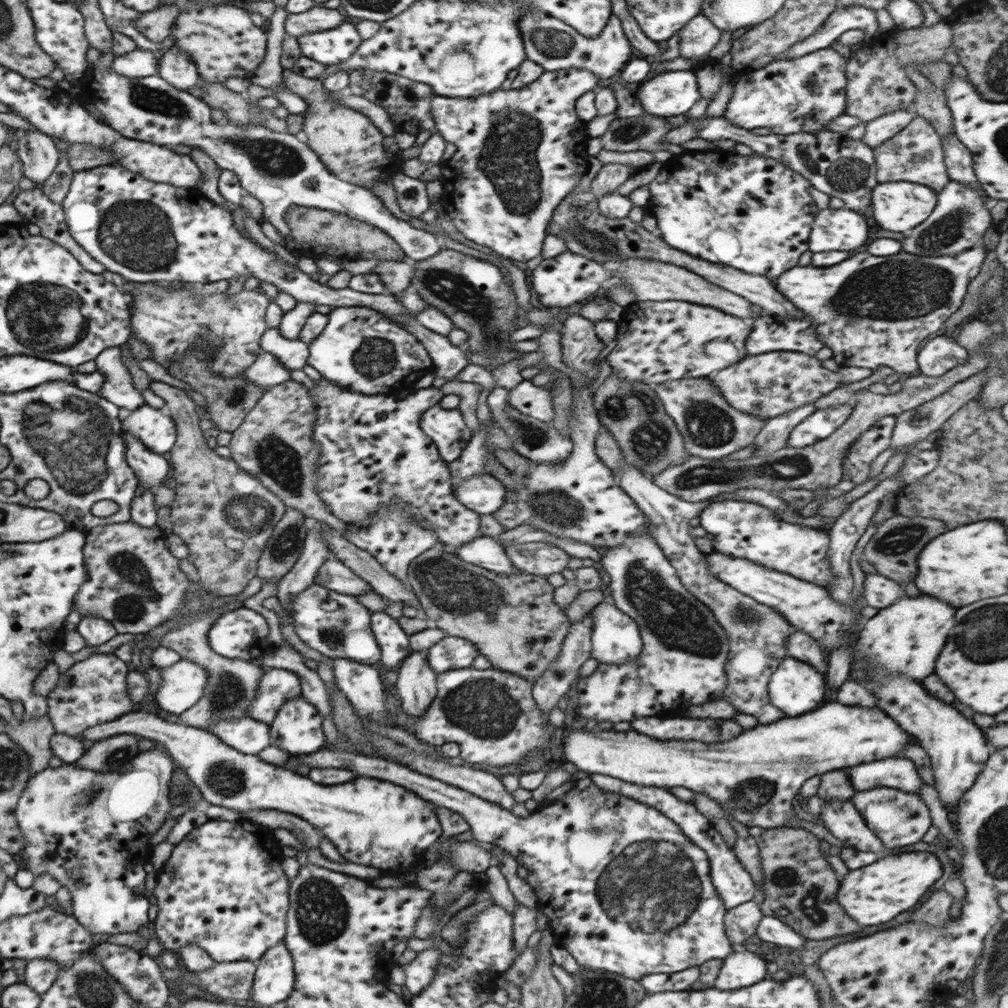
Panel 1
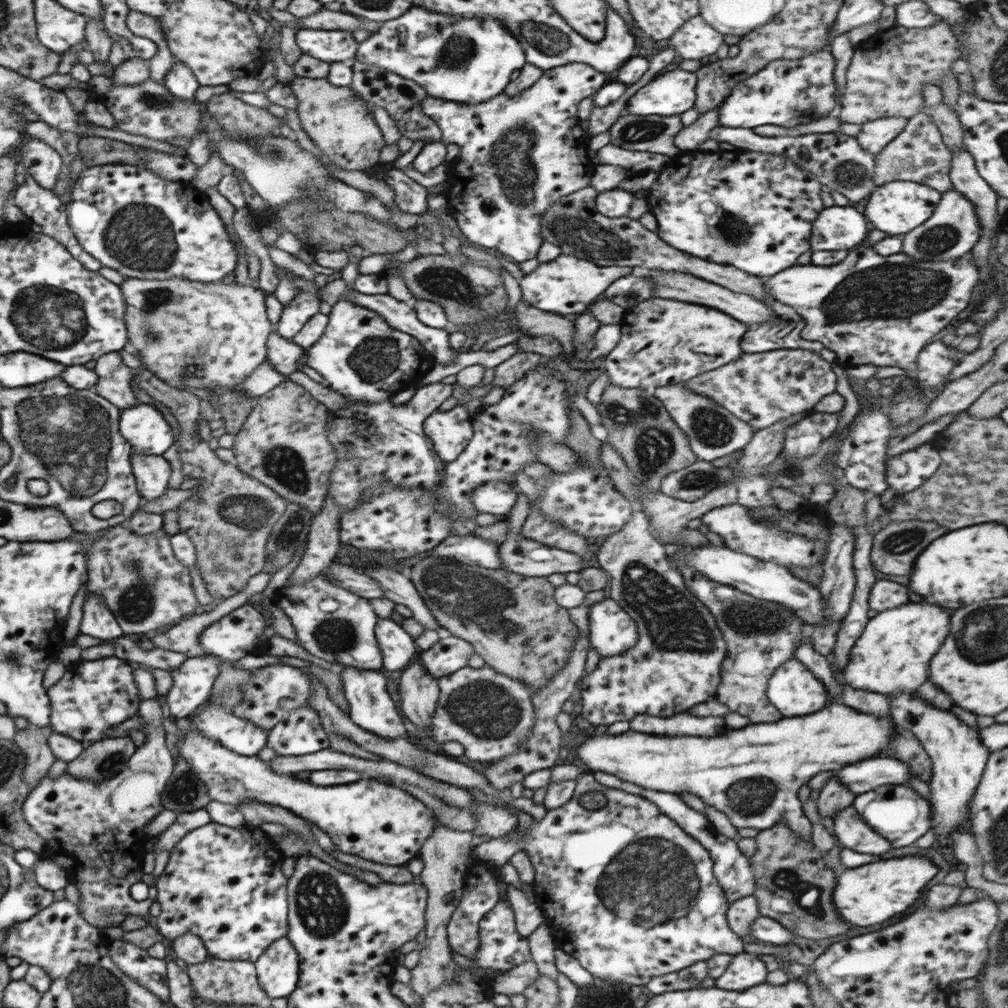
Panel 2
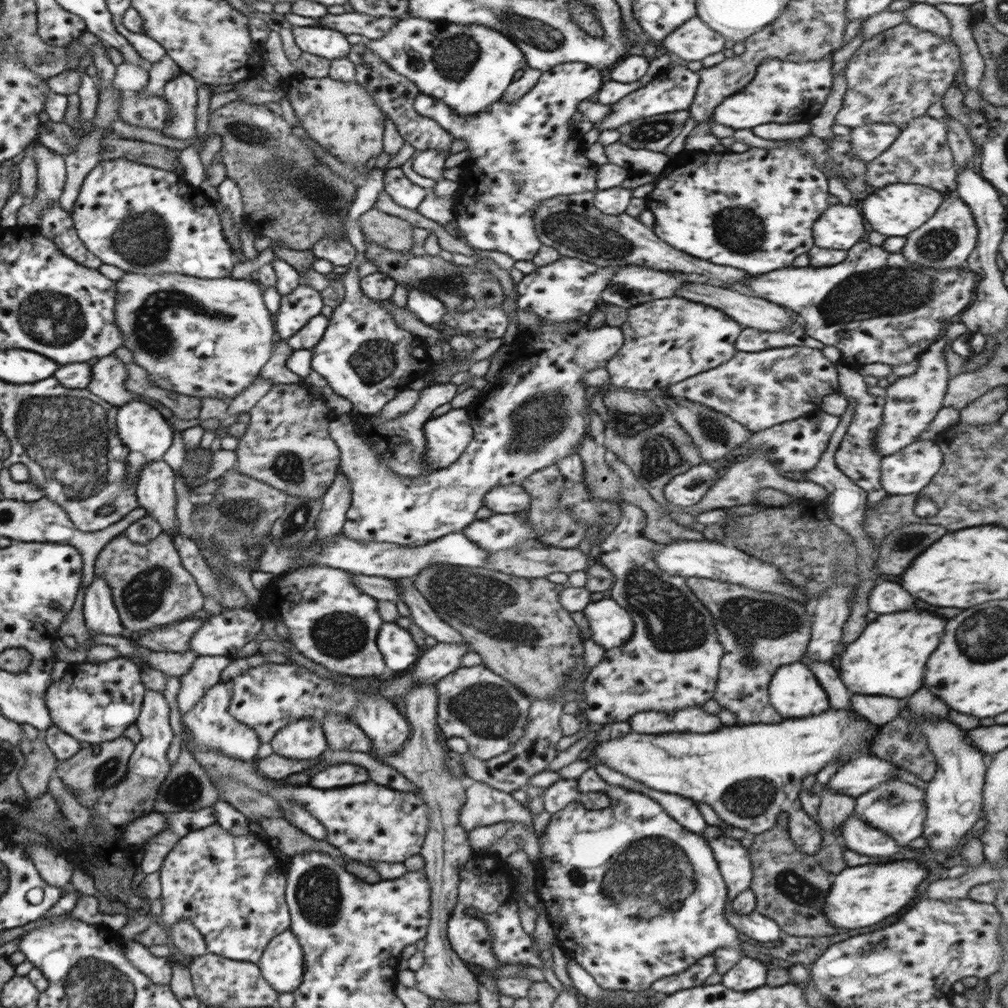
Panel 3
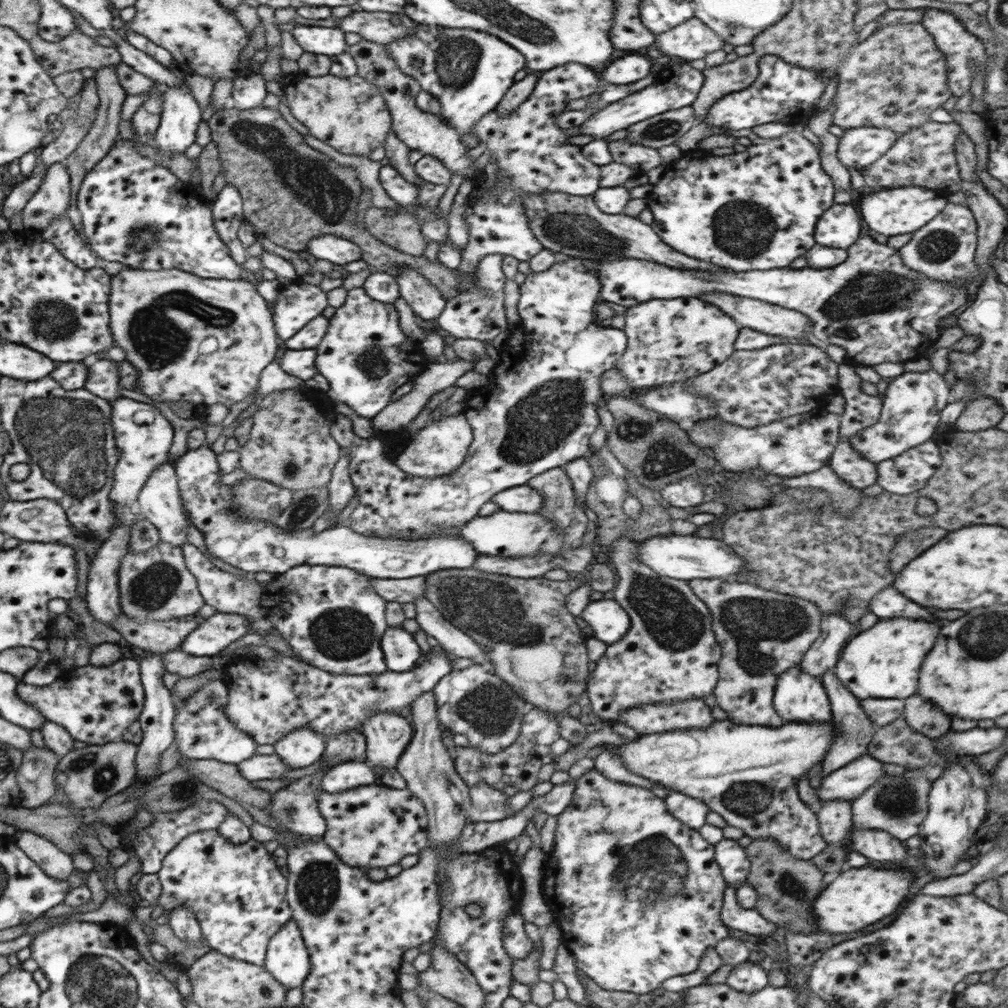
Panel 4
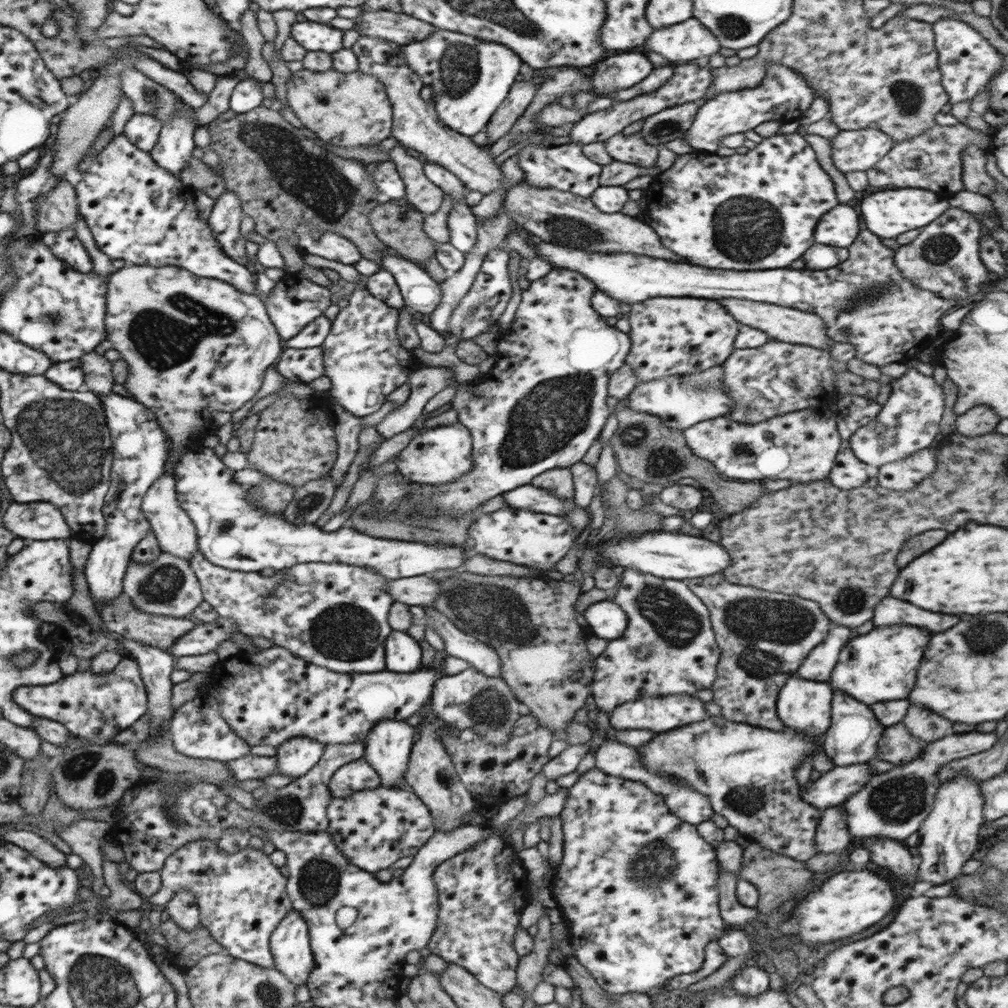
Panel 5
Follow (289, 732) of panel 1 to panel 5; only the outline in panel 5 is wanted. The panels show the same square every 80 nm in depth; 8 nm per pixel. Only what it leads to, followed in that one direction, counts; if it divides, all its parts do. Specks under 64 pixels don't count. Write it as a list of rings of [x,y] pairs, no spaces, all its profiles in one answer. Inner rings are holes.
[[[295,736],[278,746],[275,757],[279,762],[279,772],[293,776],[304,776],[321,759],[324,743],[307,736]]]

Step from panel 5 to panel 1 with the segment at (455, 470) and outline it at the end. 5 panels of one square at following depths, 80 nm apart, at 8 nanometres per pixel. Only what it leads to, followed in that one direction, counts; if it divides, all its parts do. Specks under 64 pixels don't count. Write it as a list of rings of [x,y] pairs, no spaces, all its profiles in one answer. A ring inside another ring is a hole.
[[[439,404],[424,412],[419,427],[434,441],[439,455],[447,463],[460,456],[473,436],[460,411],[444,410]]]

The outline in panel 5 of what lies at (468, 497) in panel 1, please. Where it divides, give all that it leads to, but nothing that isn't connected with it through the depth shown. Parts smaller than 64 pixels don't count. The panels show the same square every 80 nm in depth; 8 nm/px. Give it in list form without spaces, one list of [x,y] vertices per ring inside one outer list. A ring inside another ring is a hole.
[[[531,484],[509,490],[501,494],[508,507],[526,509],[534,512],[550,513],[564,516],[574,507],[580,507],[573,500],[558,498],[547,490],[536,488]]]

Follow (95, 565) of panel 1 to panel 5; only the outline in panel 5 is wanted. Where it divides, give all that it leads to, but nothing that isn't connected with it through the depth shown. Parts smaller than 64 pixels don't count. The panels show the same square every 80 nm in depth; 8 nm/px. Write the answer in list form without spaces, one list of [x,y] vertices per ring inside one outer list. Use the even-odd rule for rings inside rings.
[[[161,551],[158,558],[147,565],[130,561],[123,580],[122,594],[129,596],[133,605],[142,613],[177,618],[192,615],[195,608],[198,608],[203,601],[199,580],[190,568],[189,561],[166,551]]]

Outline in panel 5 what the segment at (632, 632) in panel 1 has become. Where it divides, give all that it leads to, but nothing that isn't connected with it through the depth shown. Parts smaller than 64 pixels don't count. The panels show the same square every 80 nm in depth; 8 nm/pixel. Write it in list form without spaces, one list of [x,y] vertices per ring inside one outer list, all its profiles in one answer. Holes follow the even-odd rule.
[[[607,599],[582,607],[582,614],[595,636],[609,641],[622,636],[628,625],[620,605]]]

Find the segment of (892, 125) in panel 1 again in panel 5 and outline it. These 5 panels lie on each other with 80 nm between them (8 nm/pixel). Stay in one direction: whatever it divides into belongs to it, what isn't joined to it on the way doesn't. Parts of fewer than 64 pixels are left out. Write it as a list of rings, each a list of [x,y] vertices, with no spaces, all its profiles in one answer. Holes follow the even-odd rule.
[[[878,129],[844,130],[830,140],[832,160],[840,172],[867,172],[893,146],[894,140]]]

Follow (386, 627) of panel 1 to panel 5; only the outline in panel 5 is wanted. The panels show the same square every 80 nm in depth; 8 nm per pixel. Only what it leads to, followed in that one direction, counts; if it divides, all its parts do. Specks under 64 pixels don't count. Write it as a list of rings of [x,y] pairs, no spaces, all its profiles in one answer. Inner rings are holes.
[[[392,629],[384,644],[385,665],[389,671],[409,673],[422,667],[422,648],[407,632]]]

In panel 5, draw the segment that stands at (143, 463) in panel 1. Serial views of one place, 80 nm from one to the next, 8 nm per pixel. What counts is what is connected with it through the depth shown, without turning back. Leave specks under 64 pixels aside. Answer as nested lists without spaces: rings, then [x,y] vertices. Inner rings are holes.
[[[164,472],[154,482],[154,486],[143,494],[141,510],[151,524],[151,529],[155,532],[161,550],[189,560],[194,552],[198,551],[198,535],[195,524],[191,521],[187,512],[179,505],[175,487],[174,476]]]

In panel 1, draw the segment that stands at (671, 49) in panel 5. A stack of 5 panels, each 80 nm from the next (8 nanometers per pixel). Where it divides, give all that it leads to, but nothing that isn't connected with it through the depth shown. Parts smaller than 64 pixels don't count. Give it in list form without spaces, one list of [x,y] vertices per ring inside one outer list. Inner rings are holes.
[[[704,14],[695,16],[680,34],[679,50],[683,58],[708,57],[720,40],[722,31]]]

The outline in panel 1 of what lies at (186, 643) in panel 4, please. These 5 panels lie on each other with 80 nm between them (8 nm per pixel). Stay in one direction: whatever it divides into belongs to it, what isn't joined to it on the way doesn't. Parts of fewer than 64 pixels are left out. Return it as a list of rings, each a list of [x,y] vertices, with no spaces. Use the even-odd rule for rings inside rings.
[[[240,606],[226,612],[226,614],[222,614],[212,625],[208,633],[208,644],[214,652],[226,658],[239,658],[259,664],[268,655],[268,648],[266,650],[260,649],[260,640],[268,638],[268,631],[268,622],[262,614],[258,614],[258,612],[254,612],[254,610],[245,606]]]

